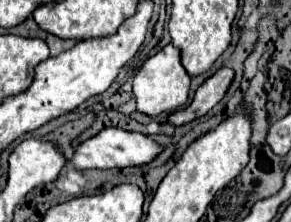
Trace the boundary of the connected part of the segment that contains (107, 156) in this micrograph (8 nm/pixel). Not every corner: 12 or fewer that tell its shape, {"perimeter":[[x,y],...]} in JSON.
{"perimeter":[[106,127],[68,157],[78,169],[148,165],[162,151],[142,133]]}

